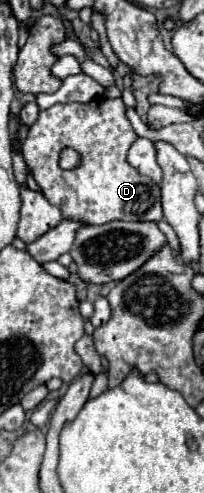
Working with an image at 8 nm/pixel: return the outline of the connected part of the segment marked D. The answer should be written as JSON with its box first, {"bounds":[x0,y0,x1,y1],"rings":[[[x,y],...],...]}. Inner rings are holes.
{"bounds":[21,98,163,226],"rings":[[[99,98],[87,104],[69,102],[39,112],[21,152],[35,182],[41,186],[43,196],[61,208],[63,218],[91,226],[101,226],[113,220],[159,222],[163,220],[159,186],[151,178],[141,176],[125,158],[135,136],[137,134],[125,116],[125,104],[121,98]],[[63,146],[71,146],[83,156],[79,168],[59,168],[57,162]]]}

